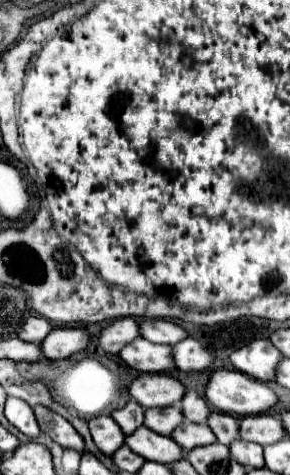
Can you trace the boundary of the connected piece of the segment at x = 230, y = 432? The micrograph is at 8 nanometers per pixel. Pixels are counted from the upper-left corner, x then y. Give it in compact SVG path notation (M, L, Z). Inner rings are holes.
M211 413L207 419L207 425L215 433L217 441L223 445L229 445L233 439L239 437L239 421L233 415L225 413Z

